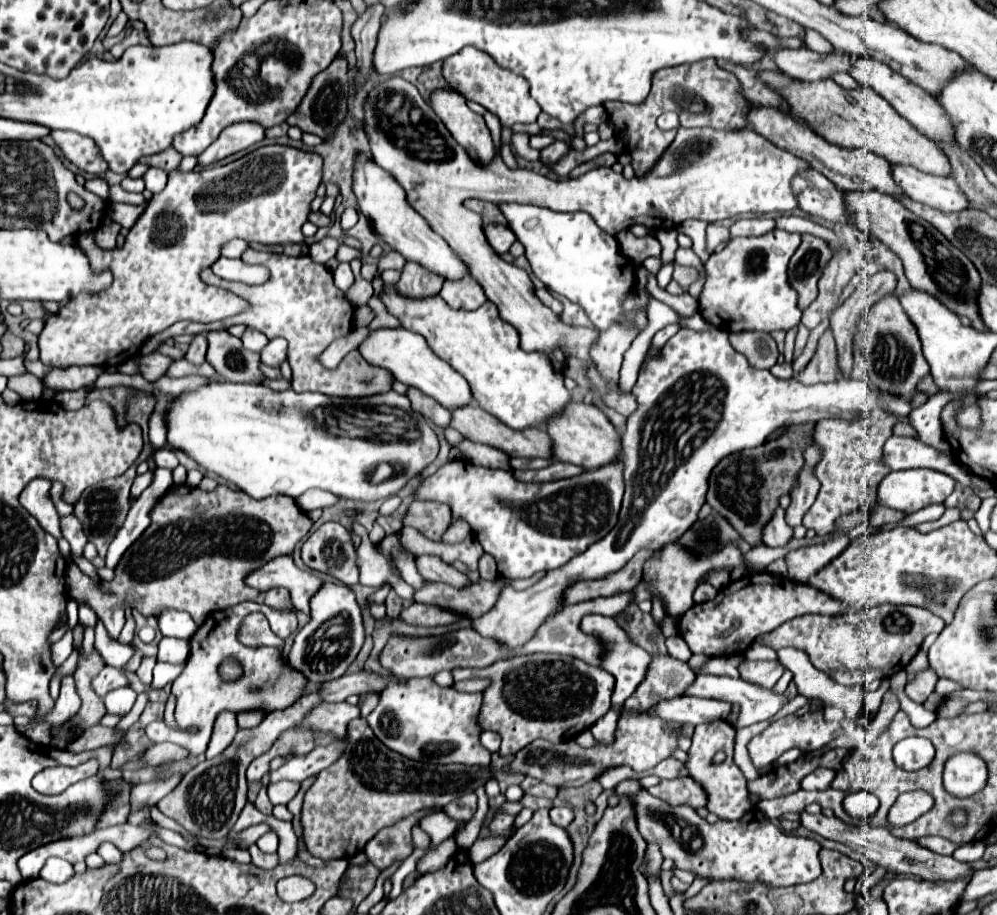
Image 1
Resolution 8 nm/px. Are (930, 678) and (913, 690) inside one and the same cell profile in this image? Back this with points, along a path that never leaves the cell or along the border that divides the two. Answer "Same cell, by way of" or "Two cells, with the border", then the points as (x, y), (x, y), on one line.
Same cell, by way of (924, 688)

